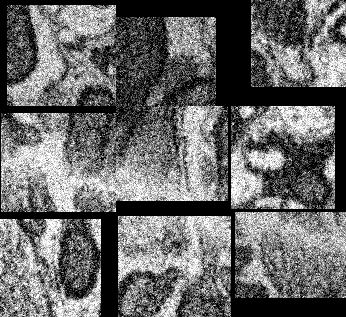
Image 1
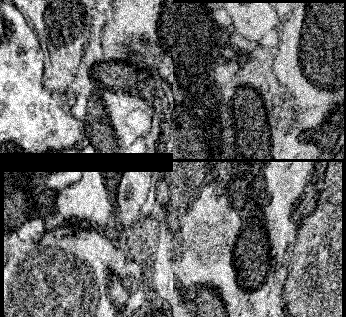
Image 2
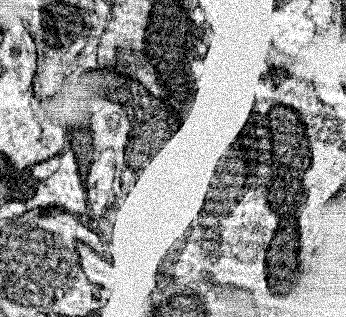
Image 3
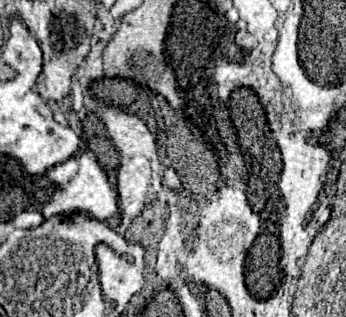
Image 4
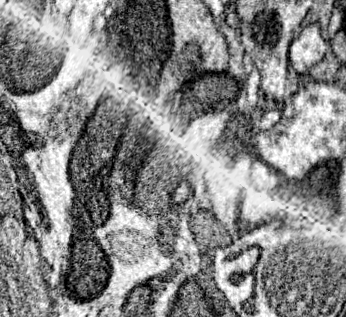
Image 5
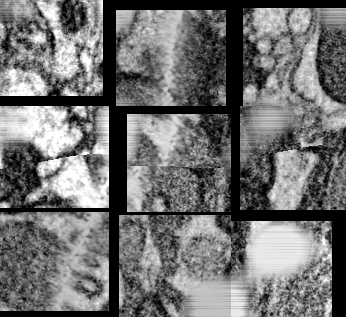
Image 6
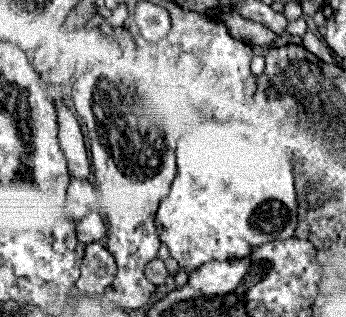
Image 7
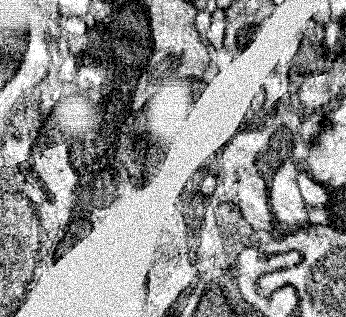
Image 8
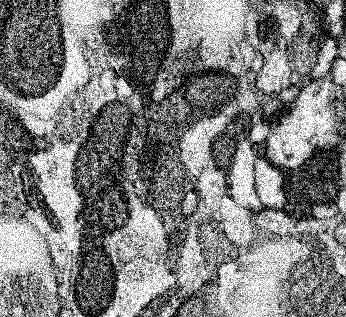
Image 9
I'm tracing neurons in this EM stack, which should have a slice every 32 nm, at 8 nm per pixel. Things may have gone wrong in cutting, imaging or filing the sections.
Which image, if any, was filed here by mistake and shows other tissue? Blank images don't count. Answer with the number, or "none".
7

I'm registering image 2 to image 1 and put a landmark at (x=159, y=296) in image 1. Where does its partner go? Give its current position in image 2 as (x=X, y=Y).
(x=187, y=306)

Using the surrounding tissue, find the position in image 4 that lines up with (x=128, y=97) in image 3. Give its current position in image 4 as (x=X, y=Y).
(x=147, y=107)

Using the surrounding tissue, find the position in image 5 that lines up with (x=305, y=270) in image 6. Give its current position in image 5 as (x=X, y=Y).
(x=8, y=262)

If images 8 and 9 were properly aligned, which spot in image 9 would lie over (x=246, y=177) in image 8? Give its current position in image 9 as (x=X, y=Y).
(x=205, y=169)

